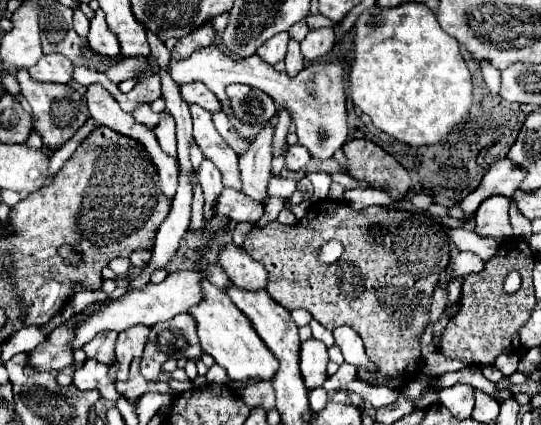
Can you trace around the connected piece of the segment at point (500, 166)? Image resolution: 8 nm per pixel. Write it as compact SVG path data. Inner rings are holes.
M505 157L505 159L499 159L483 177L481 185L471 191L461 203L459 207L463 209L465 213L465 219L471 219L477 211L477 207L493 197L493 195L505 195L509 197L511 193L515 193L519 189L519 181L525 177L523 169L515 169L515 165L511 165L511 161Z

